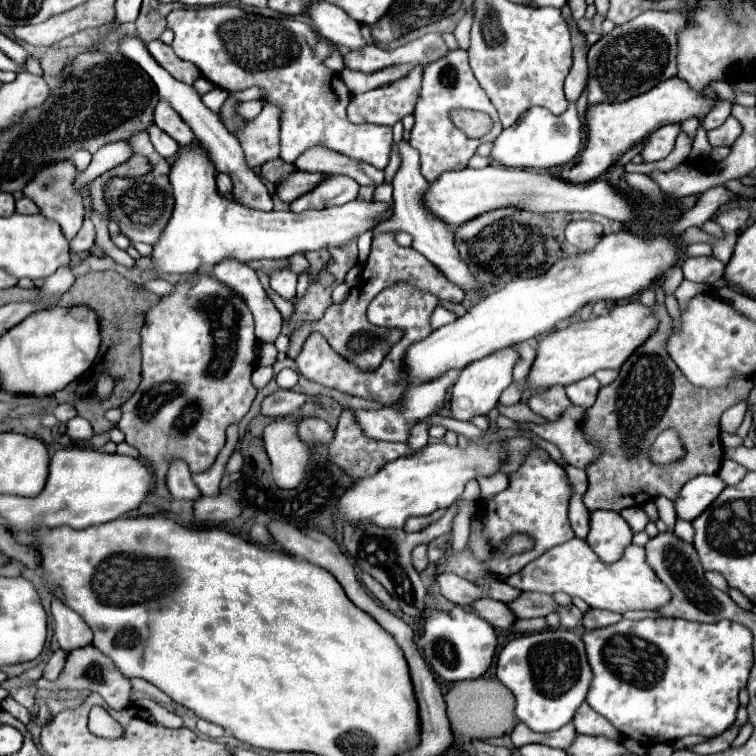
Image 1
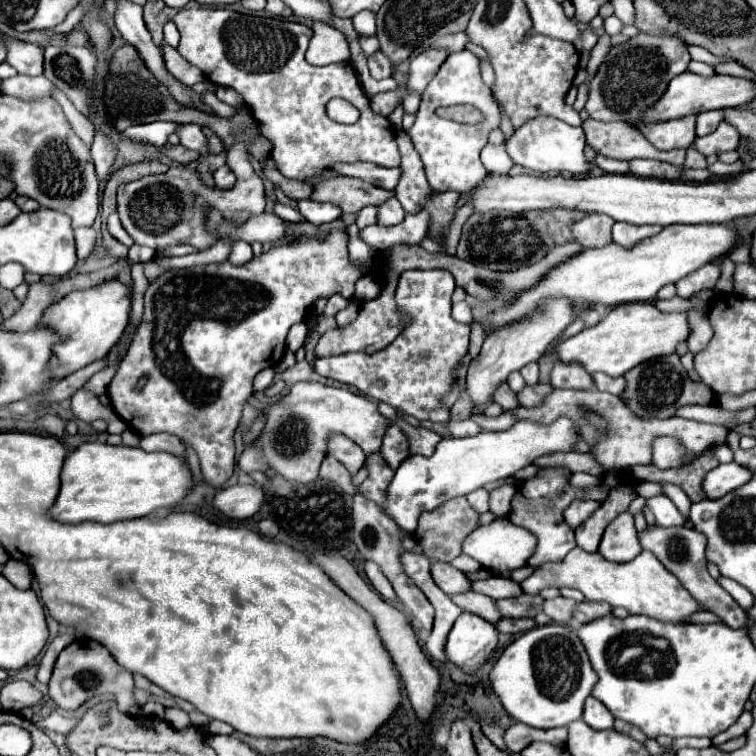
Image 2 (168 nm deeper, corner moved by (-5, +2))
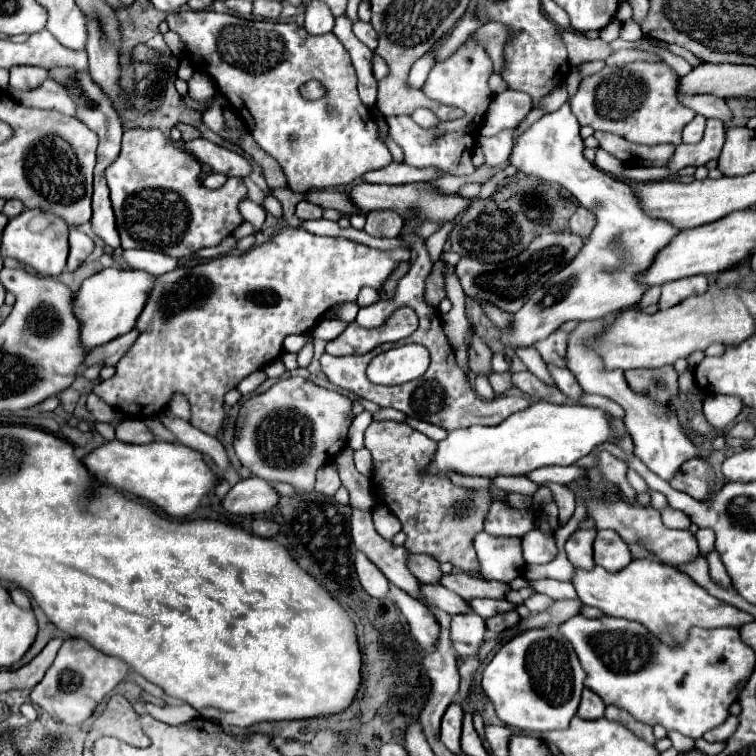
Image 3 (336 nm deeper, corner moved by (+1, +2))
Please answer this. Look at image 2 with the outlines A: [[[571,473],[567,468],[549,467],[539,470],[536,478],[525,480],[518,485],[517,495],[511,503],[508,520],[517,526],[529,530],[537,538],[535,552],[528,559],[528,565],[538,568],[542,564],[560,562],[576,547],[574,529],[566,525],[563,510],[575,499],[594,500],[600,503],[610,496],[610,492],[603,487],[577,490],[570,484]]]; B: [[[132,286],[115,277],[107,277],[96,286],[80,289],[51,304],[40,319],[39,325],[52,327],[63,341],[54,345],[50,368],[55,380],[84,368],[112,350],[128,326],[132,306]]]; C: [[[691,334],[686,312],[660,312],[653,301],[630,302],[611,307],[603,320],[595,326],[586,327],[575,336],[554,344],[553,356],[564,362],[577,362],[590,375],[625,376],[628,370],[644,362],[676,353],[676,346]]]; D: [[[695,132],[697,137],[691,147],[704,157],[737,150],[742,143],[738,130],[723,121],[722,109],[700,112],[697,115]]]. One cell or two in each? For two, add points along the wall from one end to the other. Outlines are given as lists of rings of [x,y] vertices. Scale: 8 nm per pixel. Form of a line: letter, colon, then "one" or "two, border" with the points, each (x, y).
A: one
B: one
C: one
D: two, border (722, 120), (710, 133), (697, 137)

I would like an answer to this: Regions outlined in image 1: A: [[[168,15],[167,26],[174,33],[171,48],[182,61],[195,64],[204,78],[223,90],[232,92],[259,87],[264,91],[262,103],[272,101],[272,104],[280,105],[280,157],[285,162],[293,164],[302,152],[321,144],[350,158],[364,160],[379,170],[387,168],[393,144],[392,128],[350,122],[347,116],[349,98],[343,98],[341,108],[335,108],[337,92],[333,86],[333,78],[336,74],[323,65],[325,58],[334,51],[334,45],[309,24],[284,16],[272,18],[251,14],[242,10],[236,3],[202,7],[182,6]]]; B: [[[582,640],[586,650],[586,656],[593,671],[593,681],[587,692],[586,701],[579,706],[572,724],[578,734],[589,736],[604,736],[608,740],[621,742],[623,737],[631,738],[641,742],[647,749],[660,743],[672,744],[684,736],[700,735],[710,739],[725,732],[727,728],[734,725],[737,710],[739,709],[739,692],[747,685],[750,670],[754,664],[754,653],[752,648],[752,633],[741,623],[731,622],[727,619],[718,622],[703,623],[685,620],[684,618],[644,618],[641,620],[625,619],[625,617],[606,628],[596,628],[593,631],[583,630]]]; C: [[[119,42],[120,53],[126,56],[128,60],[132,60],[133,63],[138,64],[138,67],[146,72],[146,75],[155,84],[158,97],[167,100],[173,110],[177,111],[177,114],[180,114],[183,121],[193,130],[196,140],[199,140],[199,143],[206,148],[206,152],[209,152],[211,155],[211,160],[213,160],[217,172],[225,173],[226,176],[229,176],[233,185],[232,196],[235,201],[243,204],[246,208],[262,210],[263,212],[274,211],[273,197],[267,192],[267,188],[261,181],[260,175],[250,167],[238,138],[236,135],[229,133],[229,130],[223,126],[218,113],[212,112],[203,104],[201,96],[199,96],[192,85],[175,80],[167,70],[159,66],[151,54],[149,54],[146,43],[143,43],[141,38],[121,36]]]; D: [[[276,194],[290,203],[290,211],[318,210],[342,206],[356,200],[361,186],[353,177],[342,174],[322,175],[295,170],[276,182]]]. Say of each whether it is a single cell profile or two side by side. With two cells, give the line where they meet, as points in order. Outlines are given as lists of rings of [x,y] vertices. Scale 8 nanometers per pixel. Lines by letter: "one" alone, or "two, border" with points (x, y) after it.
A: one
B: two, border (586, 700), (595, 711), (600, 713), (624, 736)
C: one
D: two, border (323, 176), (311, 188), (298, 195), (290, 203)

